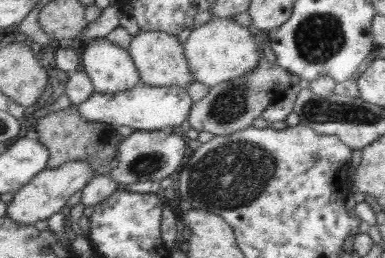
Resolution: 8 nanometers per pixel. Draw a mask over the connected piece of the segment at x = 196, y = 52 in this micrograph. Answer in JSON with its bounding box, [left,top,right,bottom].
[185,16,261,89]

